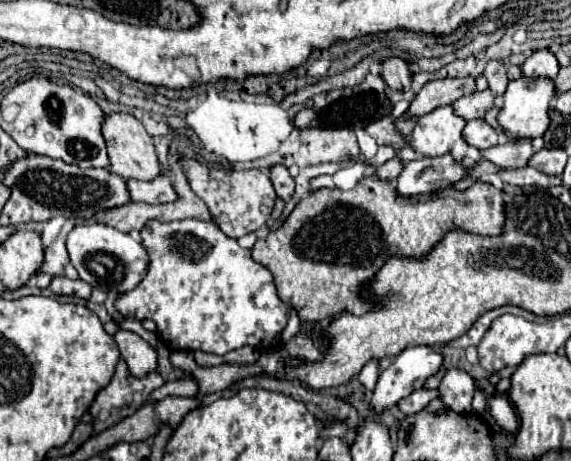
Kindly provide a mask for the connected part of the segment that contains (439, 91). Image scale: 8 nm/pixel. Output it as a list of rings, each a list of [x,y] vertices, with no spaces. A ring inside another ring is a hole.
[[[471,76],[433,80],[421,88],[421,92],[409,104],[405,114],[409,118],[419,118],[423,114],[433,112],[433,108],[439,108],[441,104],[453,104],[457,98],[473,92],[475,92],[475,80]]]

